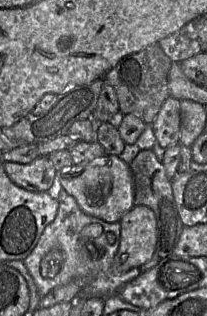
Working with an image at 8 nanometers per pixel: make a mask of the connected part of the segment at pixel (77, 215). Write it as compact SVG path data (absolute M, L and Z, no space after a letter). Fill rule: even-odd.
M57 187L57 199L59 201L59 208L55 219L46 226L34 249L24 259L25 266L34 279L39 295L44 297L55 287L68 284L75 278L89 278L89 281L92 281L82 290L82 296L80 298L106 298L118 295L125 284L135 279L141 273L140 267L132 268L122 274L112 273L113 260L120 244L120 223L109 223L86 214L79 207L76 199L62 187ZM94 223L100 224L103 227L101 235L98 237L86 237L82 235L83 229L87 225ZM84 242L86 242L86 249L84 248ZM88 243L92 243L98 248L100 257L94 258L92 256L92 259L90 259L91 253L87 247ZM55 248L60 249L64 254L63 267L55 277L44 278L40 270L41 261L50 250Z

